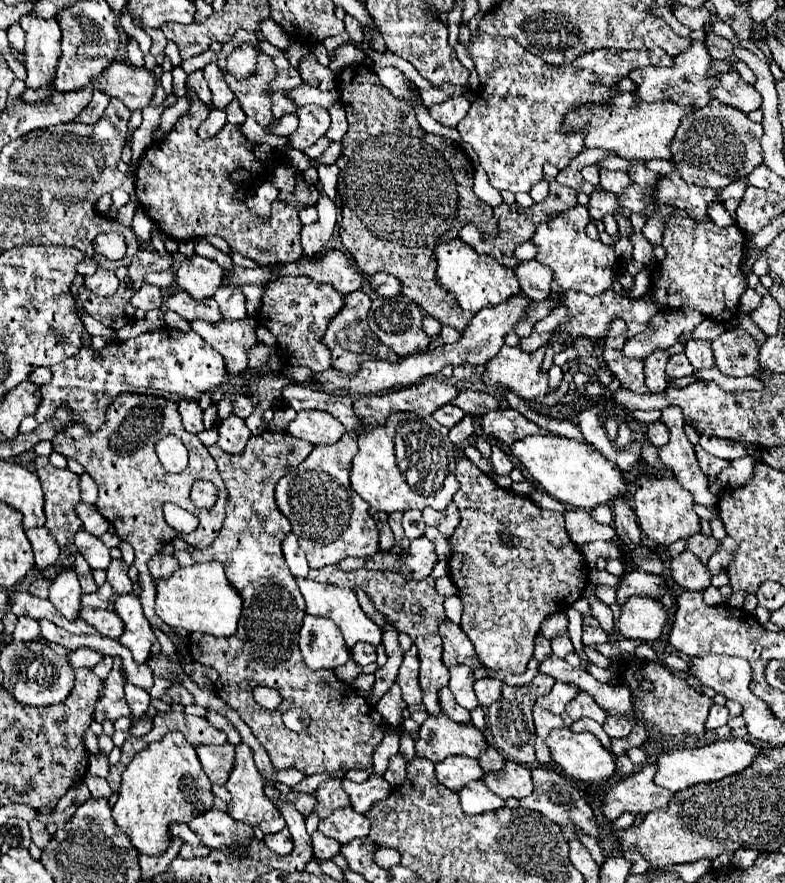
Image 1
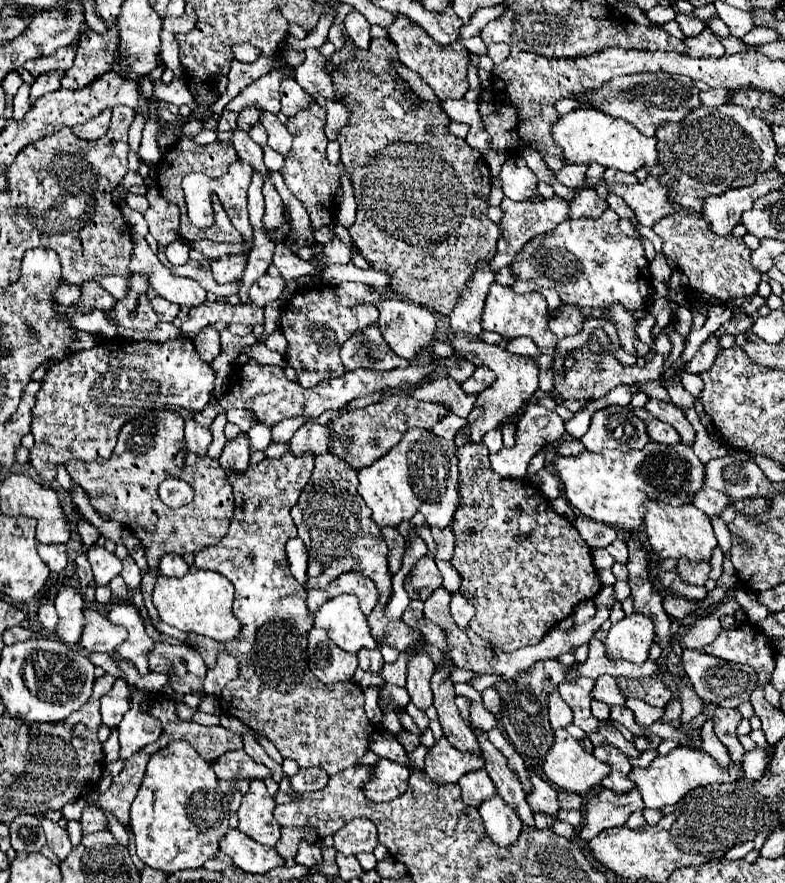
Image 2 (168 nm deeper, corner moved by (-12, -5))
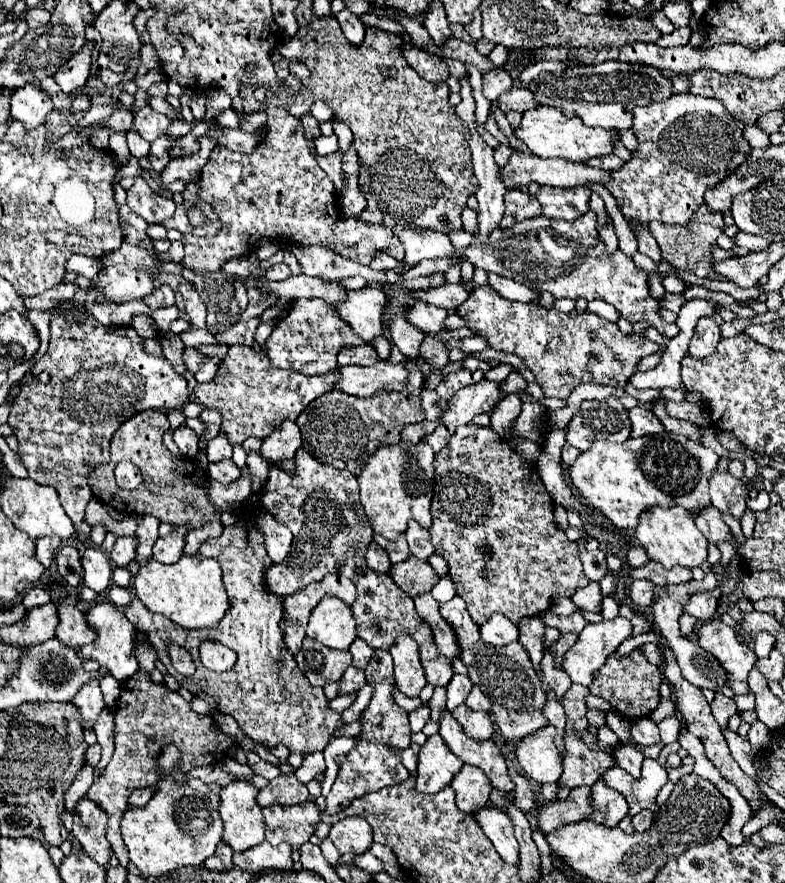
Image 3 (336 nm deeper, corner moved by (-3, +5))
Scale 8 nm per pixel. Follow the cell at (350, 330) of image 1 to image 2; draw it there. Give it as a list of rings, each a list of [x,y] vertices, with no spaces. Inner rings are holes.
[[[377,325],[359,331],[341,347],[341,361],[347,371],[353,369],[373,369],[373,371],[391,371],[397,367],[407,367],[409,361],[393,355],[389,345],[381,337]]]

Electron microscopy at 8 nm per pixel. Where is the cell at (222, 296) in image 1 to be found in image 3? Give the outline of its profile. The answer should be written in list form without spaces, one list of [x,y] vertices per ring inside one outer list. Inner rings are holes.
[[[284,263],[274,265],[274,267],[266,269],[266,273],[264,273],[264,277],[266,277],[268,281],[282,281],[282,279],[286,279],[286,277],[290,277],[290,275],[292,275],[292,273],[290,273],[290,269],[288,269]]]

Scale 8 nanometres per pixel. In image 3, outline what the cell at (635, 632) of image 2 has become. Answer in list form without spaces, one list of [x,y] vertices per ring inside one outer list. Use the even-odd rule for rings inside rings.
[[[622,615],[610,621],[588,623],[576,645],[564,655],[564,671],[574,683],[588,687],[596,669],[604,665],[604,659],[612,655],[630,635],[632,623]]]

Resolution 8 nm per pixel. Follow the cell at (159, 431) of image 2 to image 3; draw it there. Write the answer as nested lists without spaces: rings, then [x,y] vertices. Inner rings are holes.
[[[146,409],[144,413],[132,415],[126,423],[120,425],[110,441],[110,461],[104,465],[96,465],[96,469],[88,475],[88,485],[100,503],[120,513],[128,513],[132,517],[152,515],[162,523],[170,523],[174,527],[184,525],[190,531],[200,529],[218,513],[208,497],[208,473],[200,467],[198,459],[178,457],[170,453],[162,441],[166,431],[170,431],[170,421],[166,413]],[[120,461],[130,461],[140,467],[144,481],[138,489],[126,491],[116,485],[114,467]]]

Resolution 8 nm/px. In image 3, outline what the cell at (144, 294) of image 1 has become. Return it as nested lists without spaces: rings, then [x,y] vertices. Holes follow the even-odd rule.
[[[162,285],[160,289],[154,289],[146,299],[144,303],[156,311],[156,309],[162,309],[162,307],[170,307],[174,305],[174,291],[168,287],[168,285]]]

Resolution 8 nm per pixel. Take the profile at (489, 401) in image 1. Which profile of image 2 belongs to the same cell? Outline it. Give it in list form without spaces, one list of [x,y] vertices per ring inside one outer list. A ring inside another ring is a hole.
[[[439,377],[439,379],[425,381],[417,389],[409,391],[409,395],[419,401],[445,405],[451,413],[455,413],[459,417],[467,417],[477,399],[475,395],[465,395],[465,391],[461,391],[459,383],[451,377]]]

